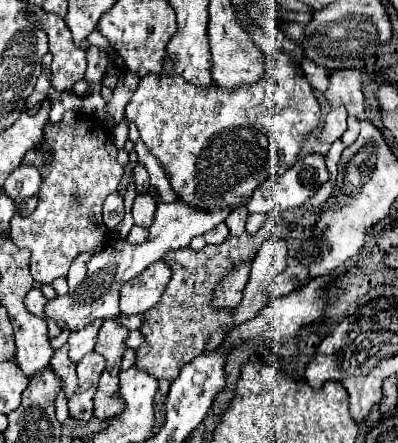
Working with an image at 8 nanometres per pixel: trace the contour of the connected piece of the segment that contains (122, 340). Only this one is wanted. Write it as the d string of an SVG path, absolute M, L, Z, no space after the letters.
M118 317L104 319L104 325L102 325L100 333L98 333L96 351L106 357L106 369L112 375L120 373L120 363L122 363L122 355L126 351L128 333L130 333L130 329L124 327L118 321Z

